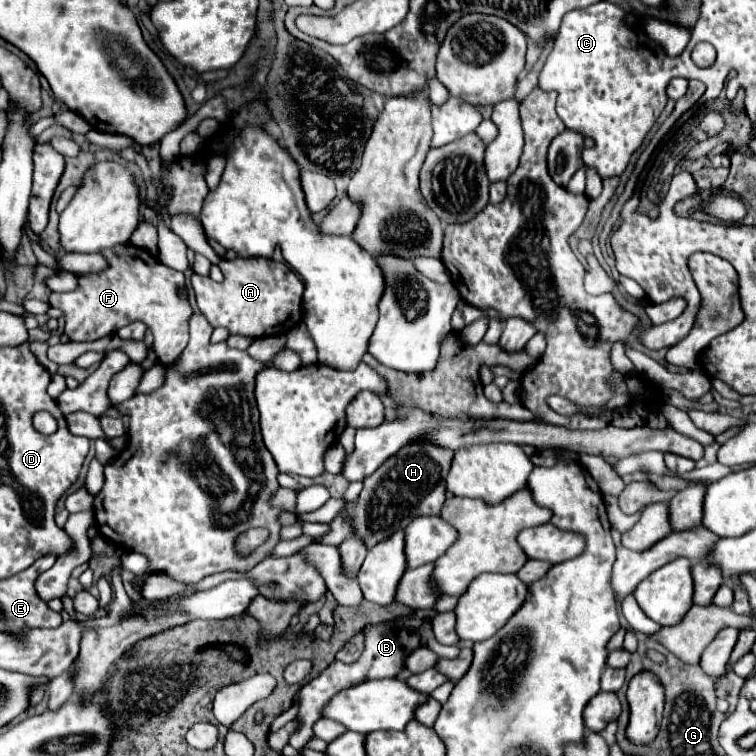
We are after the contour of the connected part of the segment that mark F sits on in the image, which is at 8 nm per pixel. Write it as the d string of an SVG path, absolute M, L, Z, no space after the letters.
M129 241L123 245L115 245L111 249L103 249L101 255L107 259L105 271L79 275L79 287L75 291L51 293L51 297L49 297L51 307L59 307L65 313L65 321L67 321L65 335L71 341L95 341L95 339L101 339L105 335L113 335L117 329L129 325L131 321L143 321L155 335L155 353L157 353L159 363L175 361L189 341L187 321L189 321L189 315L193 313L189 301L177 297L177 287L185 283L183 273L163 265L153 255L151 255L151 259L147 259L147 251L141 247L133 247Z

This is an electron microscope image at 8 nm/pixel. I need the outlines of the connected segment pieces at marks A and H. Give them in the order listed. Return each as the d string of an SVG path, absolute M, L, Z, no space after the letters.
M223 259L219 267L225 275L223 283L215 283L211 277L203 277L197 273L193 273L191 277L197 307L213 327L225 327L229 329L229 333L257 339L273 333L287 333L301 321L301 295L305 285L285 261Z
M407 445L401 453L389 457L389 461L363 481L363 491L353 509L355 535L361 537L367 547L373 547L397 529L405 529L415 517L439 513L445 501L445 477L451 459L453 451L433 449L429 445Z

